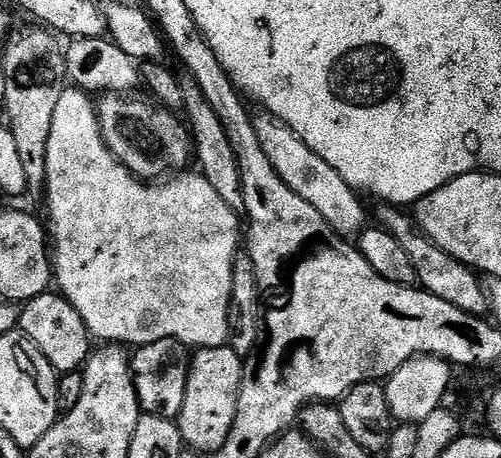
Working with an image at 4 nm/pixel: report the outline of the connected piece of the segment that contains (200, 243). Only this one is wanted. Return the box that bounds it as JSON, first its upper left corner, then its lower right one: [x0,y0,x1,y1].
[45,88,241,348]

